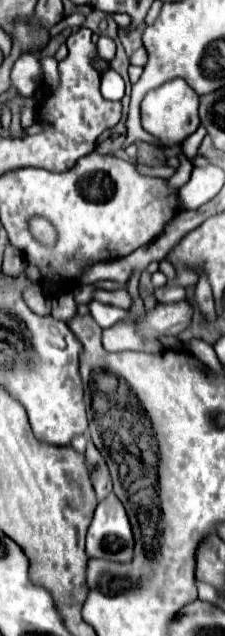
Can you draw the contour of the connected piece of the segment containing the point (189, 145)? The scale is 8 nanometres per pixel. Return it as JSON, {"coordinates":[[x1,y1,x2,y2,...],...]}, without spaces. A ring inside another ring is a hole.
{"coordinates":[[200,125,199,128,190,135,184,142,181,144,181,148,188,160,193,164,193,159,197,156,198,148,206,135,206,129,203,125]]}

